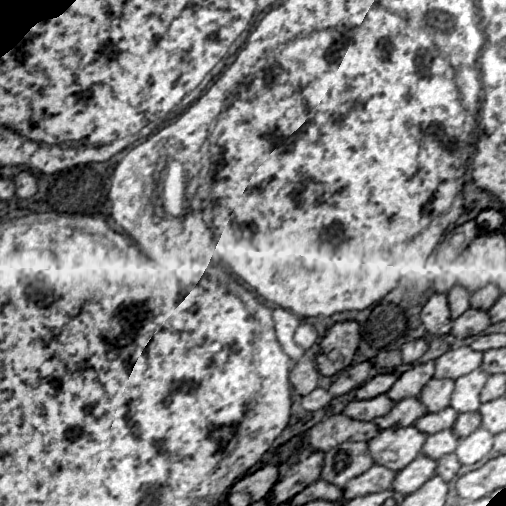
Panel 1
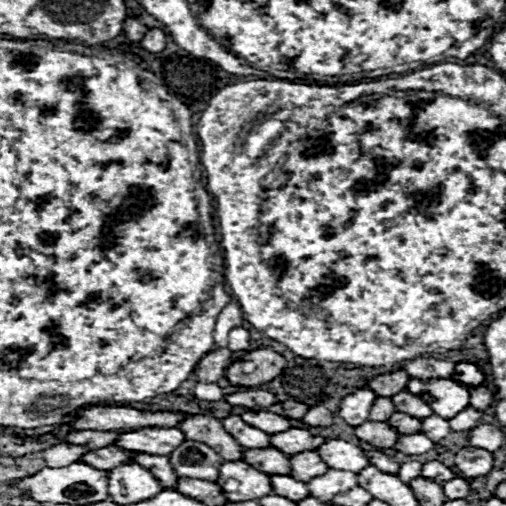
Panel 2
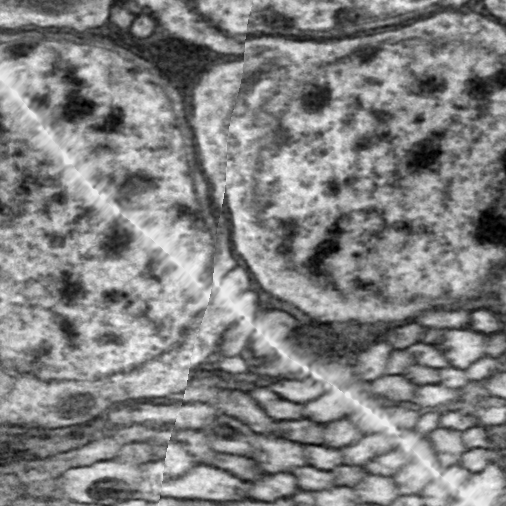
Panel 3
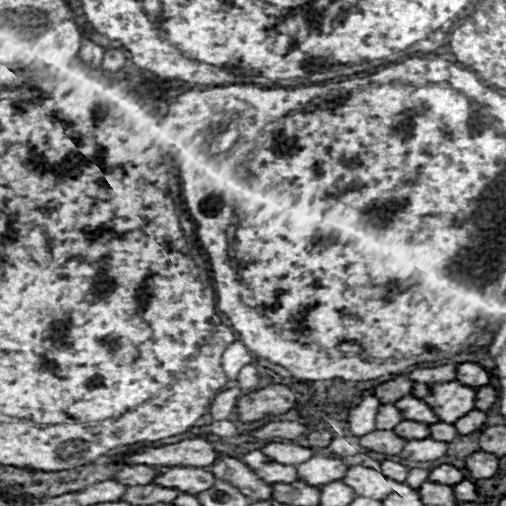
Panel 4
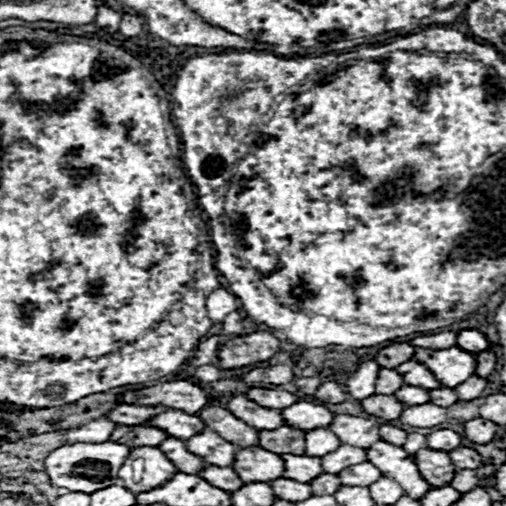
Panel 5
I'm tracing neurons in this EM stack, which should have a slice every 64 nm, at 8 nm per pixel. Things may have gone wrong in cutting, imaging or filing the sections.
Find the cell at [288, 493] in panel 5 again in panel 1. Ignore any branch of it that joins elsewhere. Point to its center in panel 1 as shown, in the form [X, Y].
[442, 442]

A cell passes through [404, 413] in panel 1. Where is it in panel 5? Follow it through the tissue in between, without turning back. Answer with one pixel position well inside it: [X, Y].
[284, 440]

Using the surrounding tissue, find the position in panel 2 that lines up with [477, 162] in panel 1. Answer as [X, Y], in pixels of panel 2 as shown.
[491, 322]

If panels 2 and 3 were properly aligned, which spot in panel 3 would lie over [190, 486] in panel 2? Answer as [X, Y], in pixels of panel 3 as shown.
[218, 459]

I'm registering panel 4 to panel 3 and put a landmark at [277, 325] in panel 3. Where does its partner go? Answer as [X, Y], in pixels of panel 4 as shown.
[277, 397]

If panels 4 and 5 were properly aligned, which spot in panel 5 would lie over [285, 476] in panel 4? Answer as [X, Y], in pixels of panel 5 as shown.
[264, 421]

